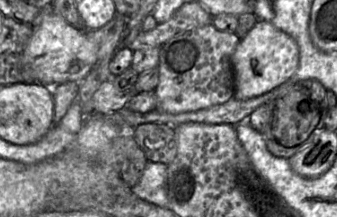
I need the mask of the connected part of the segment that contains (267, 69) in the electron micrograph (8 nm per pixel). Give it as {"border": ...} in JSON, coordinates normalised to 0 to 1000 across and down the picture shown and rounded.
{"border":[[[769,92],[757,120],[706,198],[688,295],[697,359],[697,456],[748,456],[852,378],[887,304],[887,217],[881,194],[852,152],[807,106]]]}

